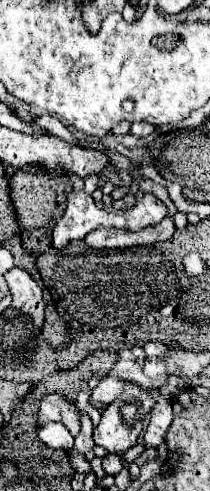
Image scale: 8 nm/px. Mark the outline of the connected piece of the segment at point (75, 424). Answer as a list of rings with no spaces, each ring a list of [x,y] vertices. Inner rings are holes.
[[[50,393],[50,395],[42,397],[40,402],[37,412],[37,427],[50,423],[50,421],[60,421],[66,425],[66,429],[72,435],[78,435],[78,429],[80,429],[78,413],[80,413],[80,409],[72,401],[68,401],[64,395]]]

